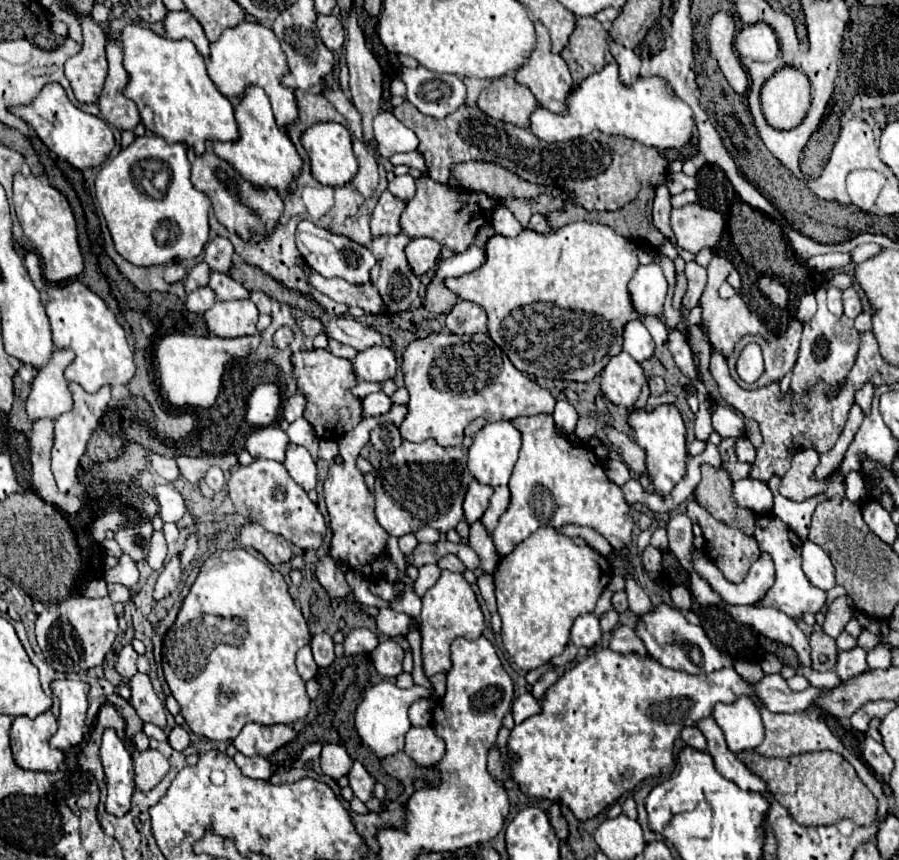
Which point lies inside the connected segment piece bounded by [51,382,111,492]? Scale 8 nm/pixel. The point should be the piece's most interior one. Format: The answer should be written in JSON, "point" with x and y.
{"point":[73,429]}

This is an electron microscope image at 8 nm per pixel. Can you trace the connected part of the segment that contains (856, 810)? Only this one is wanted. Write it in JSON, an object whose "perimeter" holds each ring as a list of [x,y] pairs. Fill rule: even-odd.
{"perimeter":[[[753,750],[739,754],[741,762],[765,780],[773,798],[789,810],[793,820],[801,826],[827,826],[843,818],[853,820],[857,826],[869,826],[877,816],[877,800],[859,780],[855,768],[837,752],[807,752],[789,758],[767,758]]]}

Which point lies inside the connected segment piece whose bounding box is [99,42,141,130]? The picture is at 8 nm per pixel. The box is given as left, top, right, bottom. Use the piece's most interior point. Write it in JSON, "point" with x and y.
{"point":[117,110]}

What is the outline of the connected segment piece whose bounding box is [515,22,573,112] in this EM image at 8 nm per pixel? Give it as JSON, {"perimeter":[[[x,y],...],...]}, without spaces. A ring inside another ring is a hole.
{"perimeter":[[[535,22],[535,32],[537,32],[537,44],[535,44],[533,56],[529,56],[529,60],[521,68],[517,68],[515,80],[519,84],[525,84],[533,92],[537,102],[541,106],[545,106],[547,110],[551,110],[551,112],[565,112],[565,108],[567,108],[565,100],[567,100],[567,96],[569,96],[569,92],[573,88],[573,80],[571,80],[569,68],[567,68],[565,60],[559,54],[551,52],[549,30],[541,22]]]}

